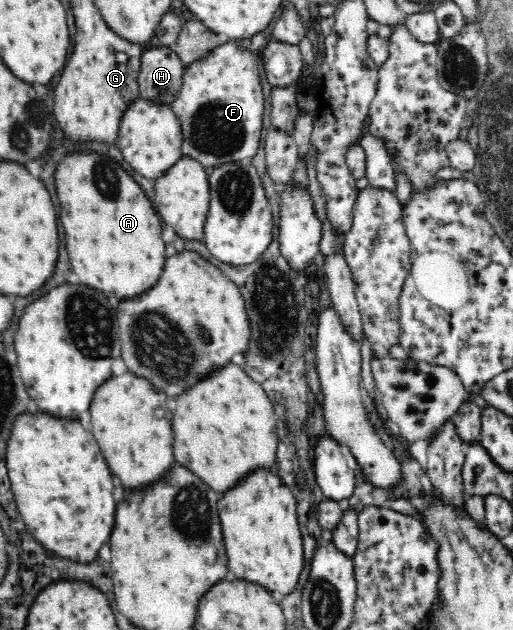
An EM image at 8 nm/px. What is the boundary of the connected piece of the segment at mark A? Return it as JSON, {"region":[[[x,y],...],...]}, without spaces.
{"region":[[[72,154],[58,166],[56,186],[66,248],[80,282],[118,300],[150,290],[160,280],[166,262],[163,221],[135,180],[110,158]]]}

